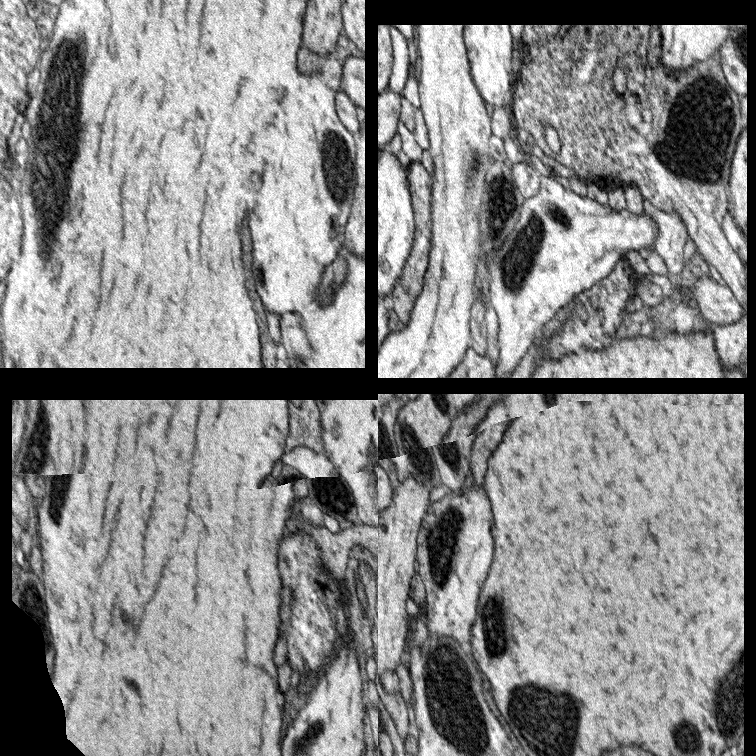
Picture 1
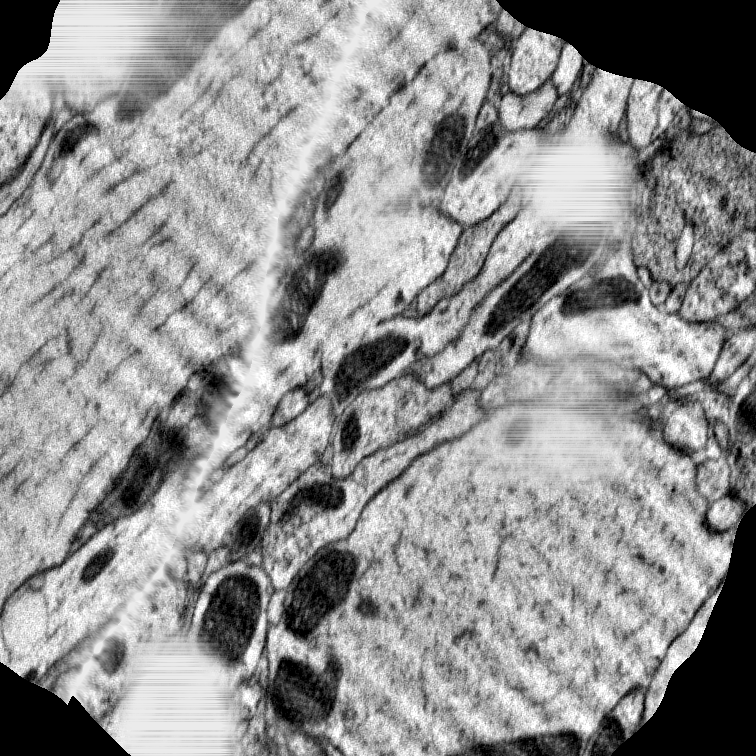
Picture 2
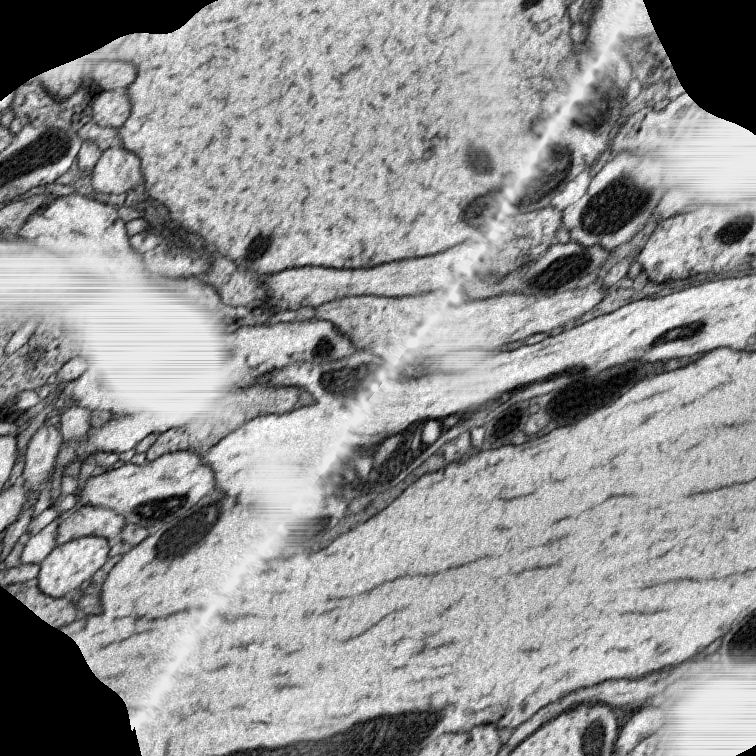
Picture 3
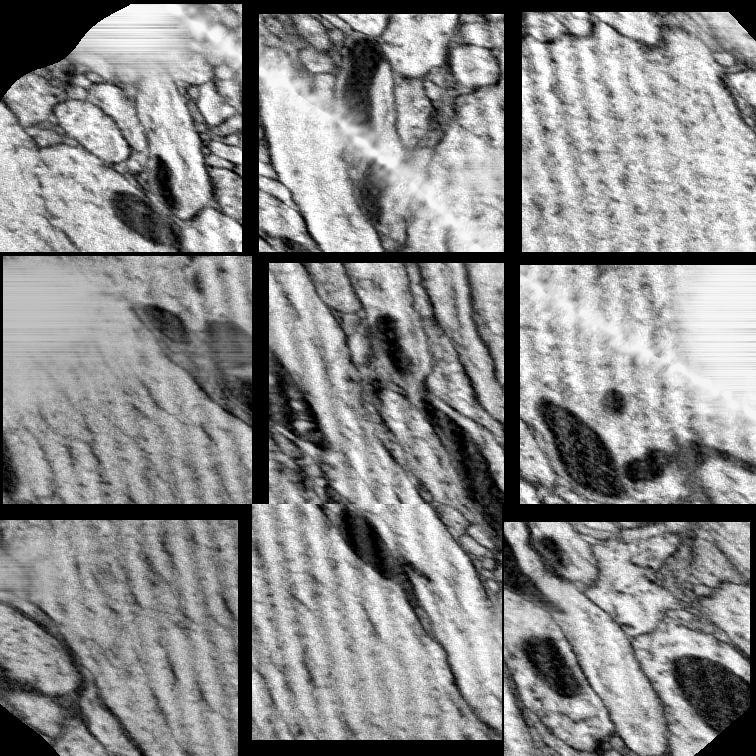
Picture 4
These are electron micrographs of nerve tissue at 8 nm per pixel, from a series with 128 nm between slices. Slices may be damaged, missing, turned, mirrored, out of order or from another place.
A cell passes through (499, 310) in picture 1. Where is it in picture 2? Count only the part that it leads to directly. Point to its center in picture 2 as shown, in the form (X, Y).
(607, 316)

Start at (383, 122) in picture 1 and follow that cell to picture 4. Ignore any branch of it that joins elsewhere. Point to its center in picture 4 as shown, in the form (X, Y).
(123, 110)

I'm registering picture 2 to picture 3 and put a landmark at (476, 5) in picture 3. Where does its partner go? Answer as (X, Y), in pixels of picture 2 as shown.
(449, 734)

